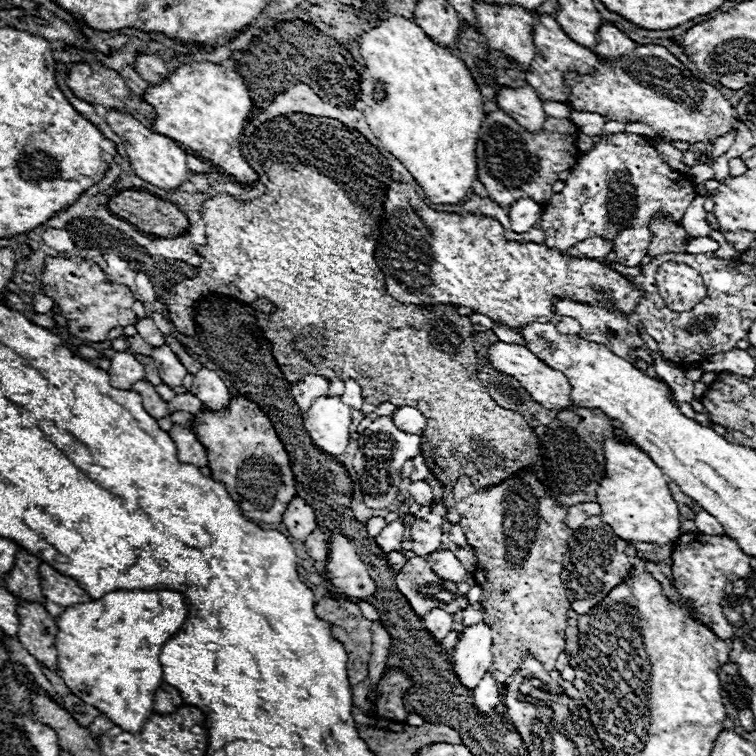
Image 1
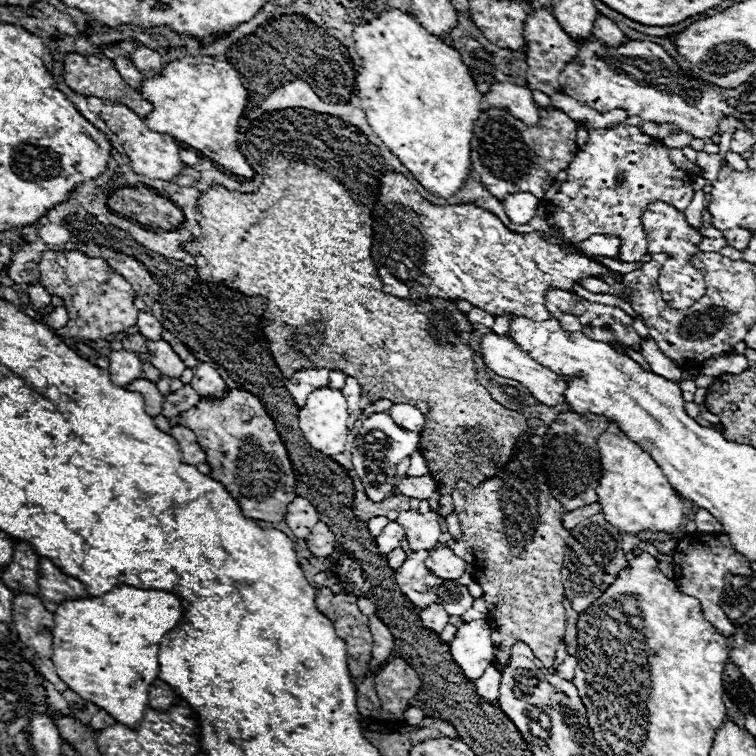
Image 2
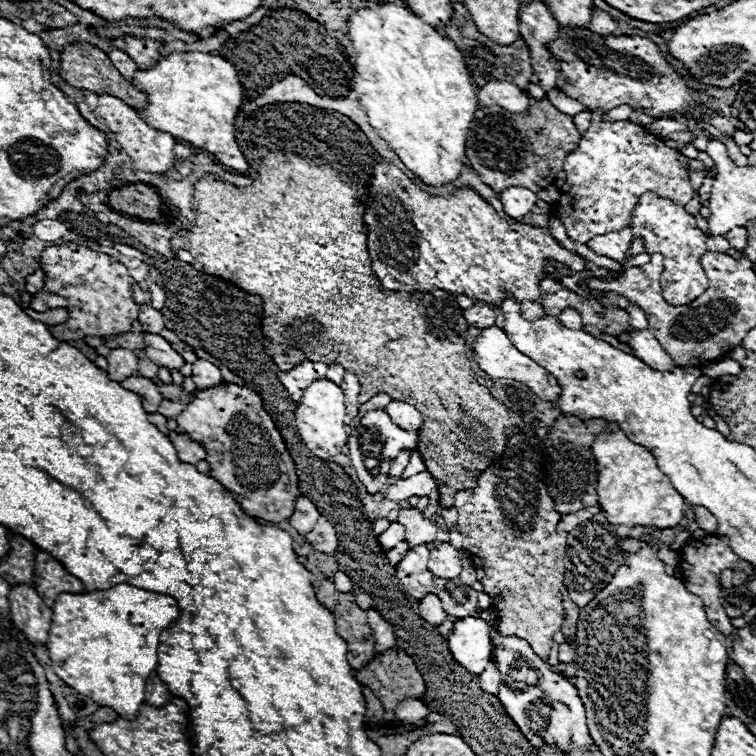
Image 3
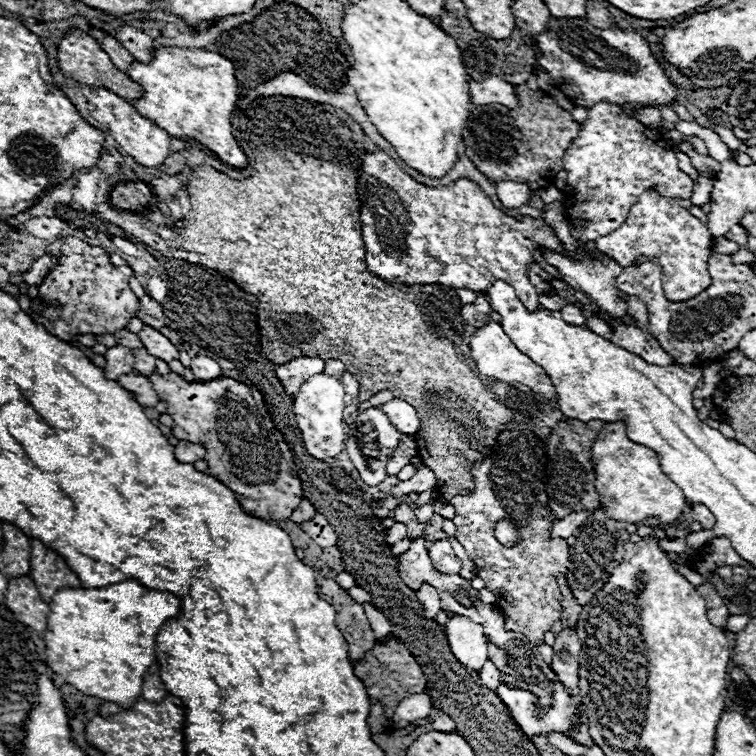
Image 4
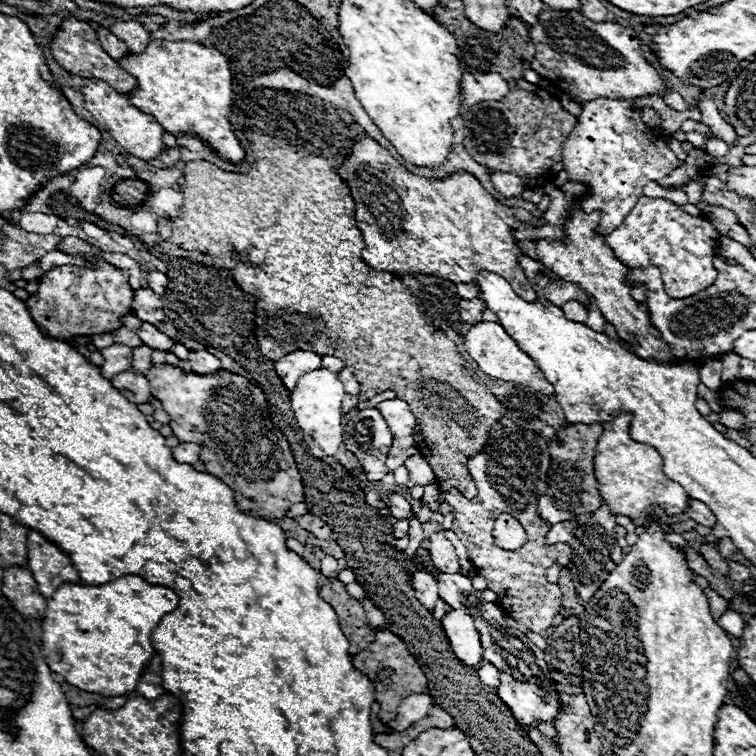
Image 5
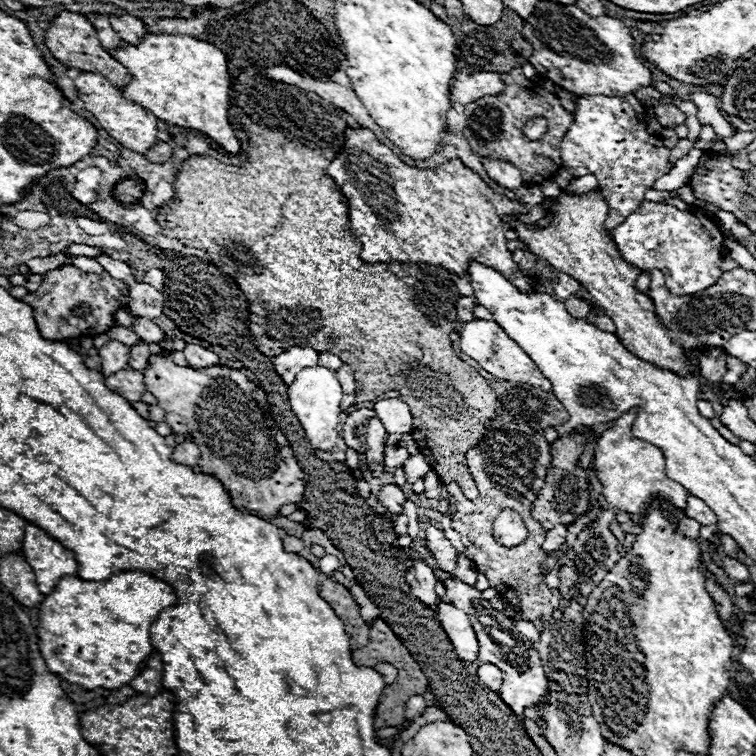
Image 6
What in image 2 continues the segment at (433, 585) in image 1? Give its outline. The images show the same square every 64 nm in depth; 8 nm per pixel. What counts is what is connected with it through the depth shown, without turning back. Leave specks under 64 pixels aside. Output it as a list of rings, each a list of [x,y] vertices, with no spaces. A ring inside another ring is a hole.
[[[418,550],[418,552],[412,552],[412,554],[404,560],[404,564],[402,564],[400,568],[396,568],[396,582],[398,582],[400,590],[402,590],[402,594],[406,594],[408,600],[410,600],[416,608],[420,608],[420,610],[422,610],[422,606],[428,606],[430,602],[438,602],[438,604],[444,606],[444,610],[446,610],[450,616],[462,616],[462,614],[464,614],[466,610],[470,610],[472,604],[474,604],[472,594],[468,592],[466,586],[458,584],[456,580],[442,580],[442,578],[434,576],[434,574],[426,568],[426,564],[424,564],[426,558],[428,558],[428,550]]]

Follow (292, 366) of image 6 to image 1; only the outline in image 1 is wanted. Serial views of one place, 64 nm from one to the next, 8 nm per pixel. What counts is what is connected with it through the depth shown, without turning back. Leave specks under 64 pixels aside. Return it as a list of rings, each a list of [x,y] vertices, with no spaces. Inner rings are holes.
[[[308,374],[300,382],[290,384],[290,392],[292,392],[296,404],[300,406],[300,410],[308,410],[310,402],[318,394],[328,394],[328,384],[330,384],[328,378],[318,376],[318,374]]]

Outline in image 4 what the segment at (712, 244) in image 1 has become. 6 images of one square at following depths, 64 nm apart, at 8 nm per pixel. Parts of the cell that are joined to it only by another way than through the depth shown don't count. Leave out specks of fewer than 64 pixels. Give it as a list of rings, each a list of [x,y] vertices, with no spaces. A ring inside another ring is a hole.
[[[714,238],[712,252],[716,252],[716,254],[726,254],[726,256],[732,256],[732,254],[736,254],[738,250],[740,250],[740,246],[738,246],[738,244],[734,244],[734,242],[730,242],[728,238]]]

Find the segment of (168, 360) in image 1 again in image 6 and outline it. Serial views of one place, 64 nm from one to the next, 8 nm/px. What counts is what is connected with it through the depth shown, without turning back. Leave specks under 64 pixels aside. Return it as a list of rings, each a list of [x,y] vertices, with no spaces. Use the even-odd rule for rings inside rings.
[[[136,318],[132,322],[132,330],[146,342],[162,342],[164,340],[164,332],[150,320],[150,318]]]

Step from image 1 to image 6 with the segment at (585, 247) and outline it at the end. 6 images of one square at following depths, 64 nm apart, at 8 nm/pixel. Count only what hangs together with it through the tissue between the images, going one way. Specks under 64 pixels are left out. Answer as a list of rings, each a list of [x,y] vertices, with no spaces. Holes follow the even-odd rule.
[[[644,200],[634,214],[630,214],[618,228],[612,230],[612,238],[622,258],[626,258],[630,264],[636,264],[640,270],[648,270],[648,268],[662,270],[666,286],[674,294],[696,294],[700,290],[706,290],[714,286],[722,274],[720,262],[724,252],[724,236],[710,218],[706,218],[702,212],[696,210],[678,210],[676,206]]]

